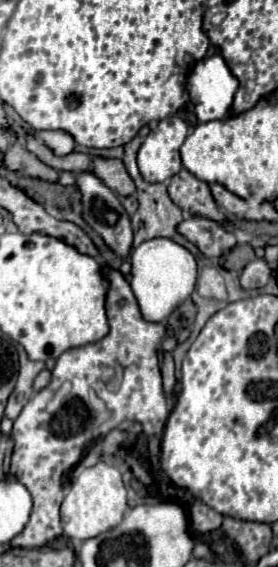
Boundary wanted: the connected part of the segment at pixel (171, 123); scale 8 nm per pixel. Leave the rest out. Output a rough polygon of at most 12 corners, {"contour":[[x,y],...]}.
{"contour":[[179,114],[157,122],[137,154],[147,182],[183,168],[187,124]]}

